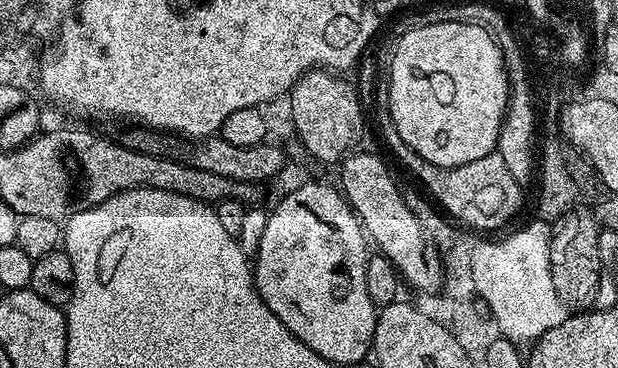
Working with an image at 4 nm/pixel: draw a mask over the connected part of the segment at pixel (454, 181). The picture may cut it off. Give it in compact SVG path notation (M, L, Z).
M380 113L379 129L383 132L388 147L395 152L396 159L428 189L426 192L433 198L434 204L448 218L456 217L461 224L468 225L471 229L499 229L518 211L525 189L517 183L517 179L513 179L513 175L509 175L509 167L505 167L505 159L501 159L499 152L492 151L481 159L473 159L473 163L452 169L437 167L421 159L421 155L417 155L403 142L401 135L397 135L397 127L393 127L390 113Z

